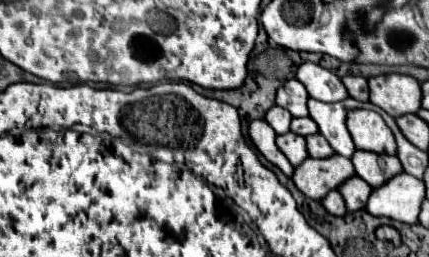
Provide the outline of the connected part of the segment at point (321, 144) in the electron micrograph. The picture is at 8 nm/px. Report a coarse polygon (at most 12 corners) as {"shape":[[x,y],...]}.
{"shape":[[320,134],[306,138],[310,158],[334,156],[332,146]]}

